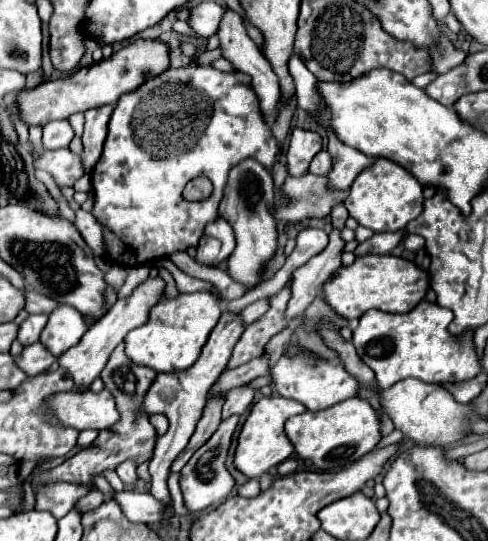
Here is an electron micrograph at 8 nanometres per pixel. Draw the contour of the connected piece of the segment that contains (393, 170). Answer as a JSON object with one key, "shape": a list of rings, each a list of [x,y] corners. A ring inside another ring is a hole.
{"shape":[[[376,158],[374,166],[364,168],[356,182],[352,182],[348,190],[348,198],[344,200],[344,206],[352,218],[360,226],[366,226],[374,232],[396,232],[404,230],[406,224],[422,212],[422,184],[400,164],[386,160],[386,158]]]}

